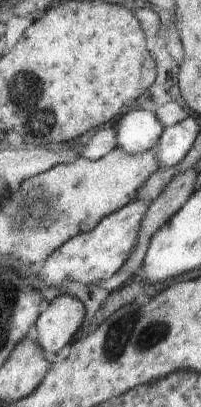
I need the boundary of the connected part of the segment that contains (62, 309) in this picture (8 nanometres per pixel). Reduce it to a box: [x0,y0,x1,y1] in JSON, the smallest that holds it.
[34,295,85,353]

